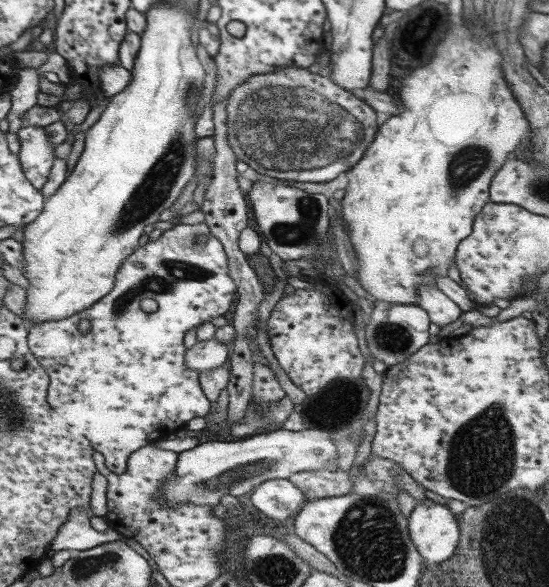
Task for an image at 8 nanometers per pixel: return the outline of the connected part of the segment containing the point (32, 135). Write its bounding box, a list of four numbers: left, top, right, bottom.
[18,126,56,191]

